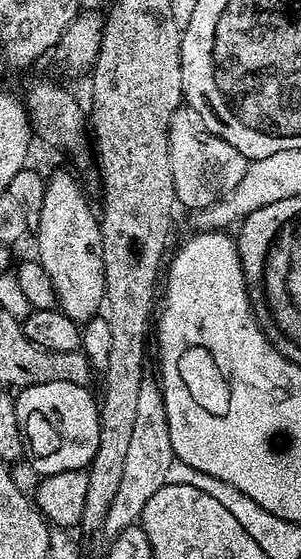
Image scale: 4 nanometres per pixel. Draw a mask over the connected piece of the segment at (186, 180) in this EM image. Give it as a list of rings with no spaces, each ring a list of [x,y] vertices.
[[[185,104],[178,107],[170,121],[168,160],[172,160],[172,184],[177,205],[187,206],[190,212],[211,206],[232,192],[232,188],[240,184],[248,165],[243,154],[236,152],[228,140],[220,140],[220,136],[208,132],[208,128],[204,128],[204,120],[200,120],[197,112]]]

